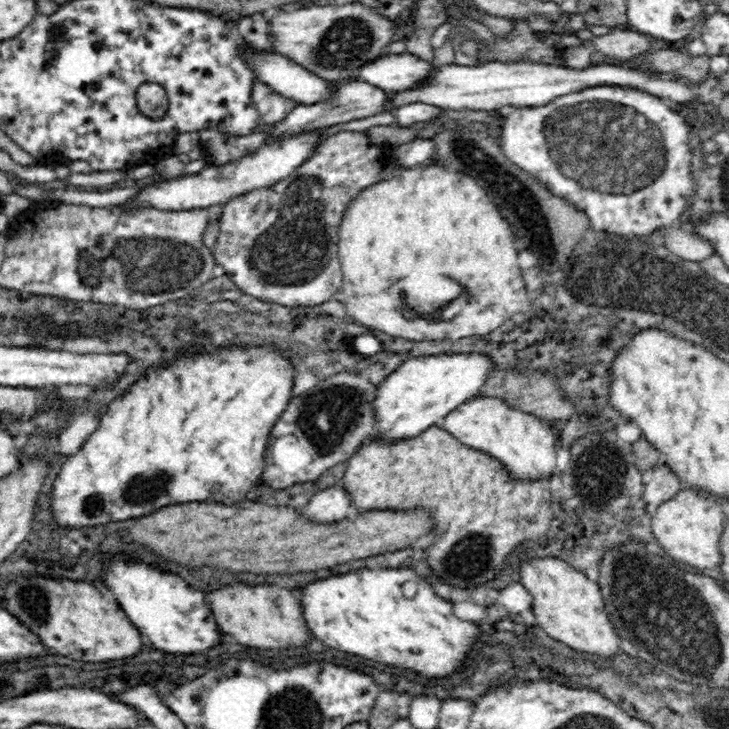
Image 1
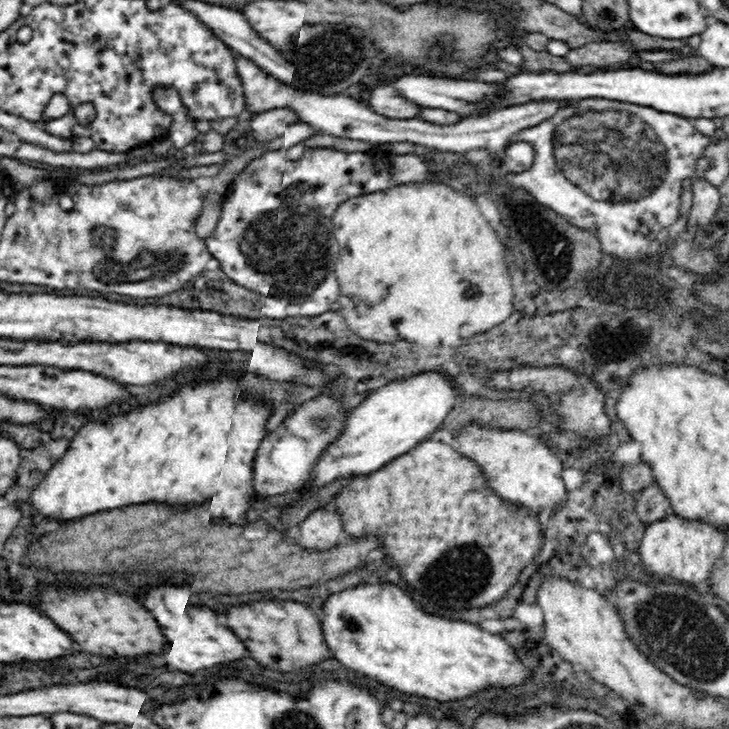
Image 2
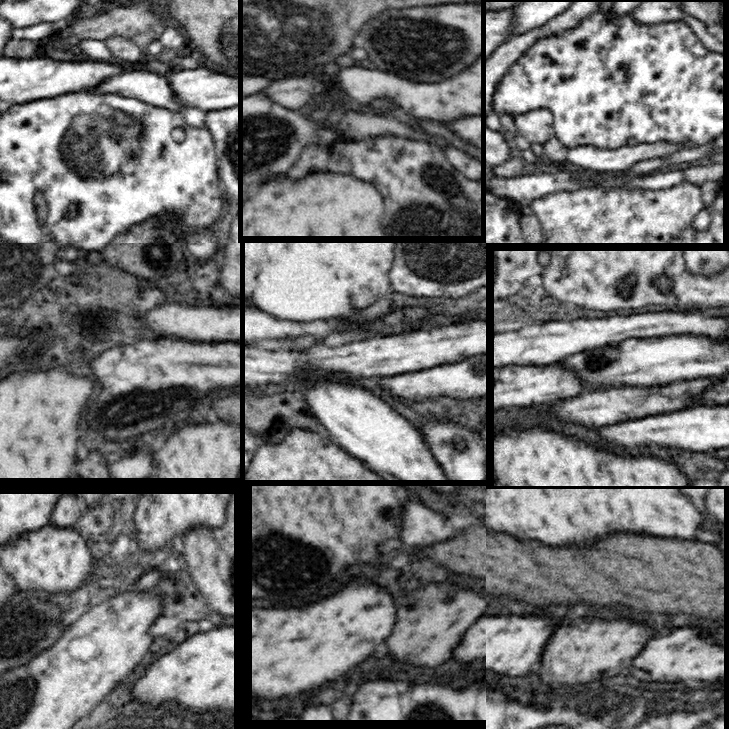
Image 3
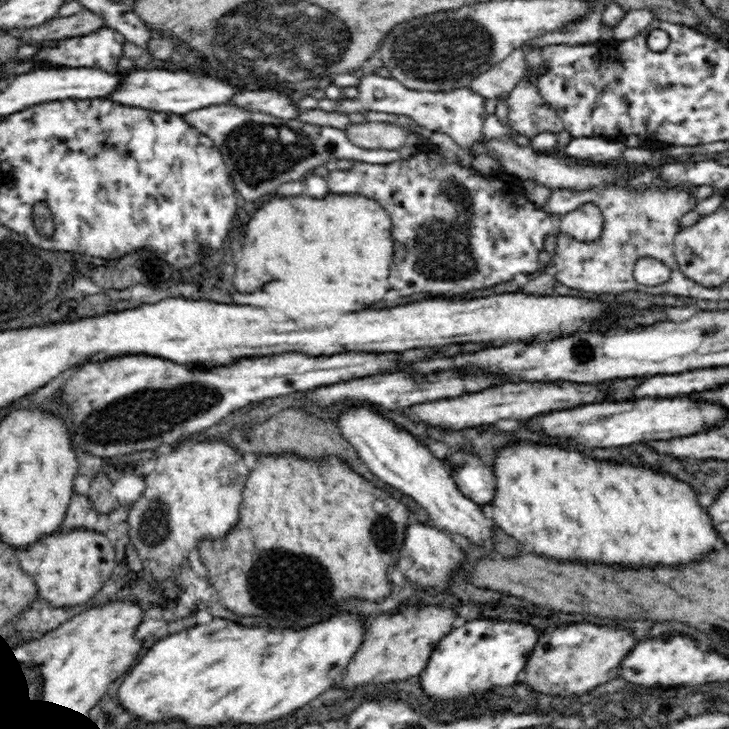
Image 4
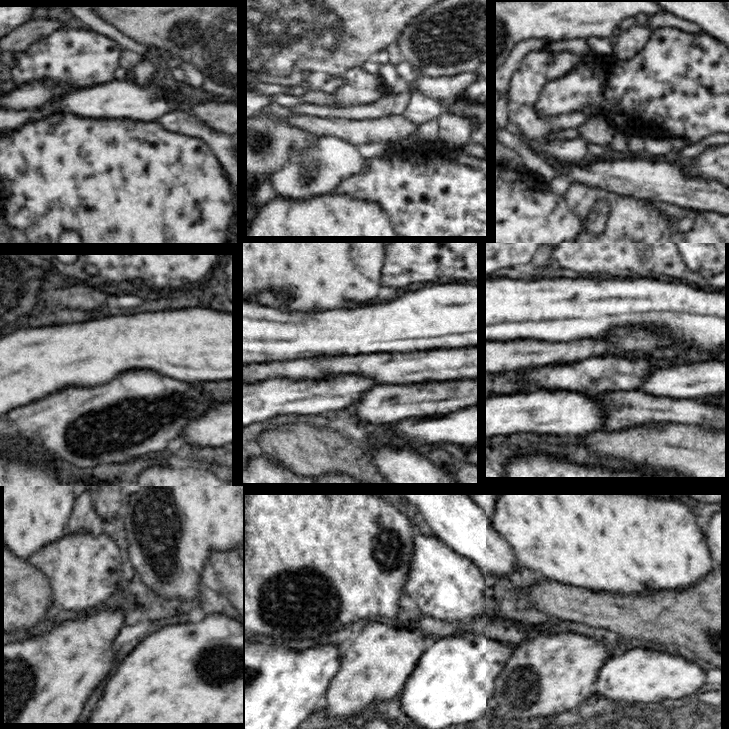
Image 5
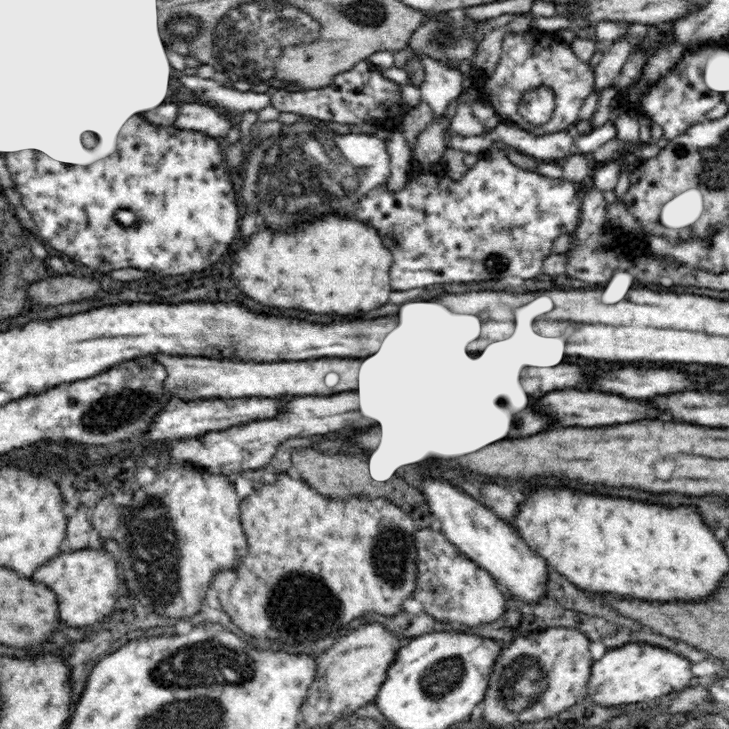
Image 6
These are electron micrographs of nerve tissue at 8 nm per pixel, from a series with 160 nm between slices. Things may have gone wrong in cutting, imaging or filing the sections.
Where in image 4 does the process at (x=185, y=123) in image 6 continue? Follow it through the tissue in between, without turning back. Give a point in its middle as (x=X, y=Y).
(x=272, y=102)

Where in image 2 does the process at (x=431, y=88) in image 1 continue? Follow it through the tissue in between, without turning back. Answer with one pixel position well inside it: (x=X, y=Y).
(x=716, y=94)

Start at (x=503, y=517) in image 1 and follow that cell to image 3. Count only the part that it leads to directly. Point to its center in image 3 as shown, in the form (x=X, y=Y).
(x=314, y=506)

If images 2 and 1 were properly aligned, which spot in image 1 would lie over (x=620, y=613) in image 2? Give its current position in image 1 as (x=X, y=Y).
(x=623, y=603)

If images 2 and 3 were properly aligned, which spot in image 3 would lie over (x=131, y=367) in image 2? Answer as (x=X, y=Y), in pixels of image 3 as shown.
(x=608, y=385)

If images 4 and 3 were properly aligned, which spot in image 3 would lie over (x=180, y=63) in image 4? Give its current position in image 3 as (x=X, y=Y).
(x=174, y=62)

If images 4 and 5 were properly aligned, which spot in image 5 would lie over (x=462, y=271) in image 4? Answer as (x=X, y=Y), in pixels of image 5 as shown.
(x=452, y=267)

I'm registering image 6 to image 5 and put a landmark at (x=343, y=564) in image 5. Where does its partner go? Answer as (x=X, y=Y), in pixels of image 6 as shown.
(x=341, y=555)

